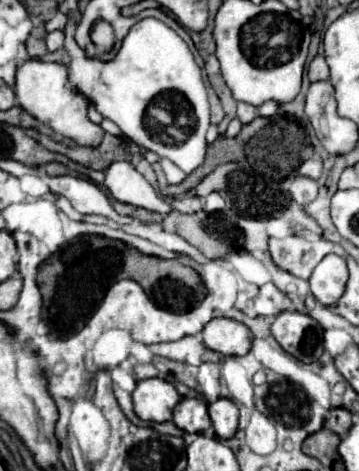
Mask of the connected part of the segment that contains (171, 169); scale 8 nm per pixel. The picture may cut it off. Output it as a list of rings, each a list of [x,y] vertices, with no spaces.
[[[162,158],[160,164],[162,164],[162,168],[164,168],[164,174],[166,174],[166,178],[168,178],[168,184],[180,184],[180,182],[188,176],[188,174],[184,174],[176,164],[172,164],[172,162],[166,160],[166,158]]]

